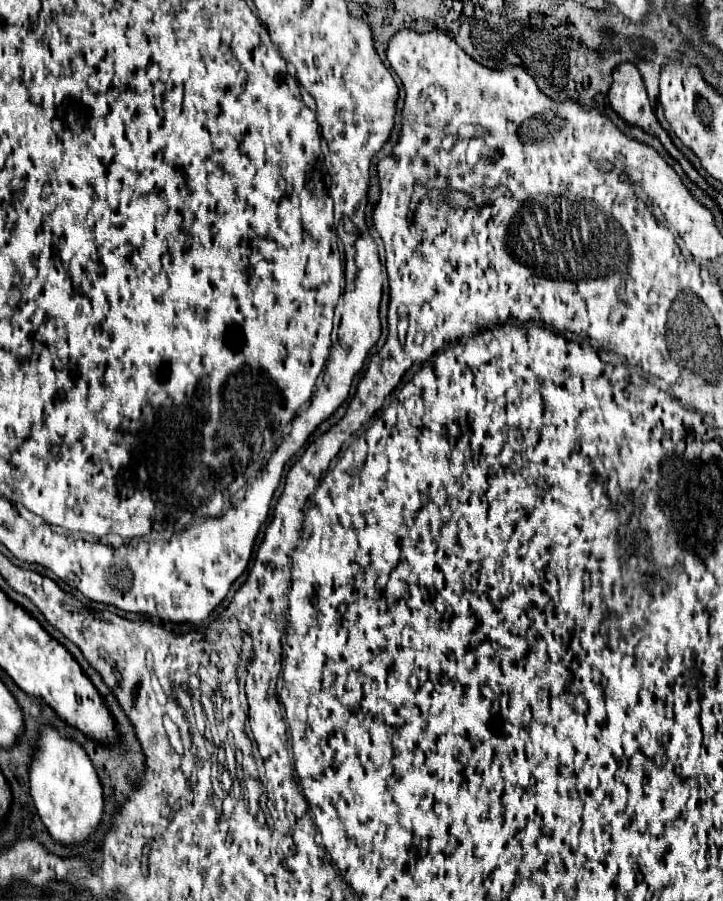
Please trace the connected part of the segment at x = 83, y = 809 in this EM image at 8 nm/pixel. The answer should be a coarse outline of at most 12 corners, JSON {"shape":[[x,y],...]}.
{"shape":[[41,730],[29,778],[53,842],[87,844],[103,786],[85,750]]}

